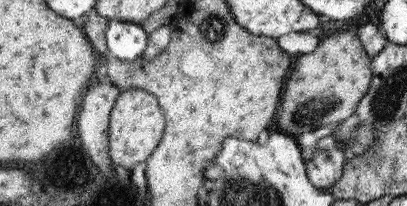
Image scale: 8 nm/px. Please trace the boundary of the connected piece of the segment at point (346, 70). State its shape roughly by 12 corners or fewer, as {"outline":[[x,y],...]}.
{"outline":[[354,31],[294,61],[278,125],[299,137],[344,121],[369,93]]}

